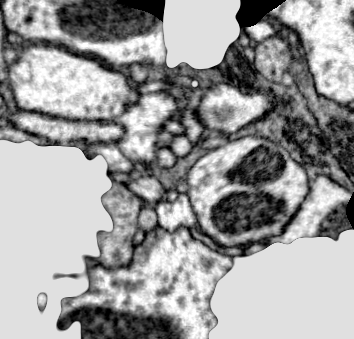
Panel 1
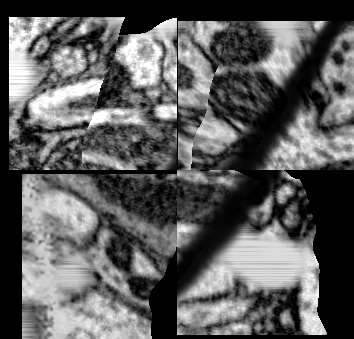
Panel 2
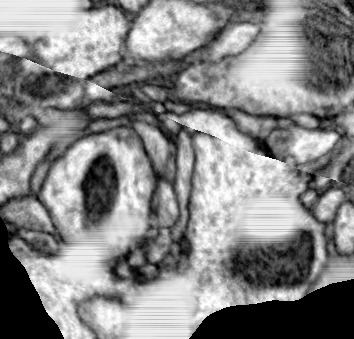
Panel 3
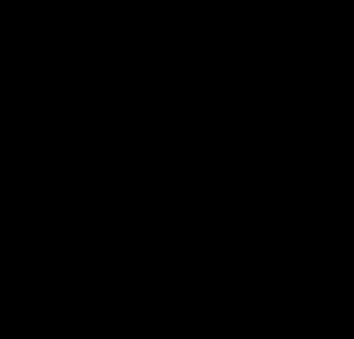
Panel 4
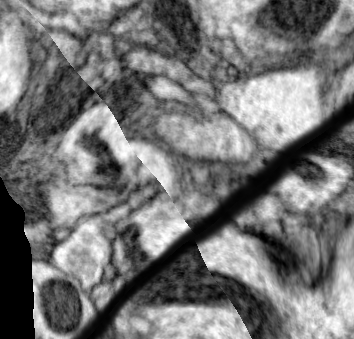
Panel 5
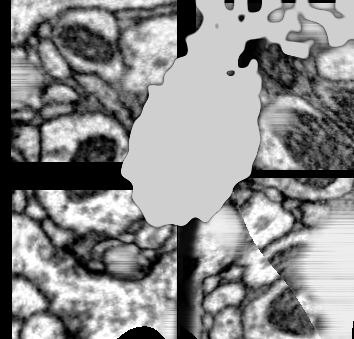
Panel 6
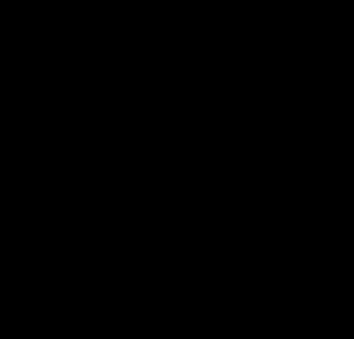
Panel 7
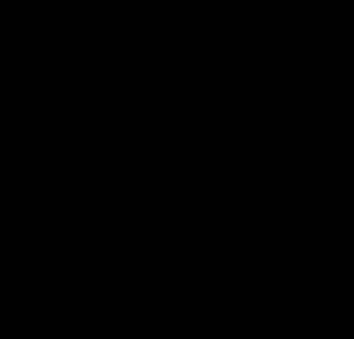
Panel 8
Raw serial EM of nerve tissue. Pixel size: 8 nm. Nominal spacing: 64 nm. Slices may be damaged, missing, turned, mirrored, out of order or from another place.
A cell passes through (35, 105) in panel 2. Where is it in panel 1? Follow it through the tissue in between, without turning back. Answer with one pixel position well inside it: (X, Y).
(227, 107)

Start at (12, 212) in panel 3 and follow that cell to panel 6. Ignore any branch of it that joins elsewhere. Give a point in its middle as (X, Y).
(27, 140)

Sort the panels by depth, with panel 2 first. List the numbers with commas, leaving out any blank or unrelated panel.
2, 1, 5, 6, 3

